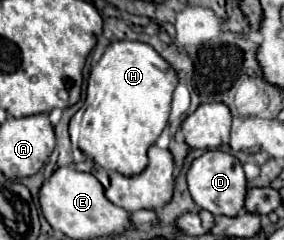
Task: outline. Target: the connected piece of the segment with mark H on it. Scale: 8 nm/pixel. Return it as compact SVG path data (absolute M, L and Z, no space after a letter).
M140 41L110 43L88 77L80 149L102 169L112 169L128 177L144 171L148 165L148 147L154 145L168 125L176 83L176 71L150 45Z

